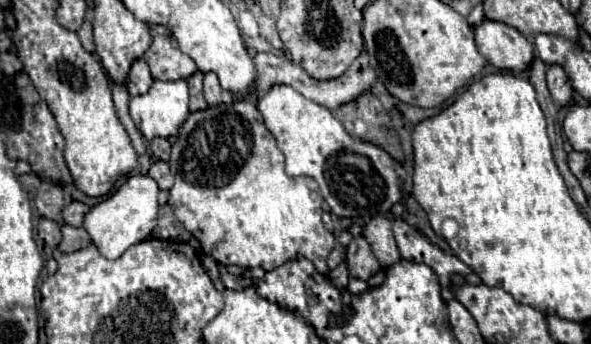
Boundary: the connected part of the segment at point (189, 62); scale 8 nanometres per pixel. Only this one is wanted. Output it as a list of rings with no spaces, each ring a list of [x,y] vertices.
[[[151,25],[149,33],[153,41],[143,59],[147,61],[155,79],[161,81],[187,79],[197,71],[195,61],[189,55],[181,53],[177,41],[163,25]]]

